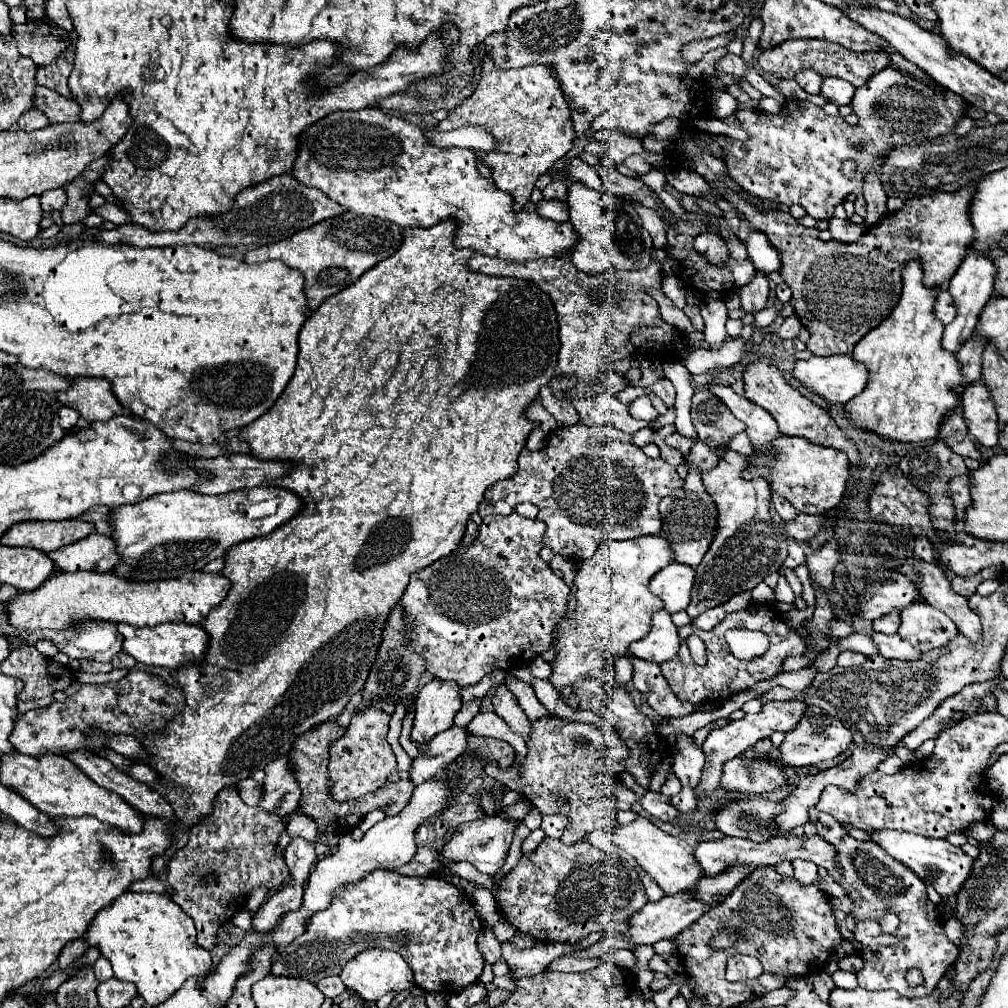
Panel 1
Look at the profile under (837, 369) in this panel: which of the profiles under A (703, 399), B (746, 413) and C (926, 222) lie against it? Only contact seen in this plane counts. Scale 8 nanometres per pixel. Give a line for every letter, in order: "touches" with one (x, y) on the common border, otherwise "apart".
A: apart
B: apart
C: touches (831, 355)

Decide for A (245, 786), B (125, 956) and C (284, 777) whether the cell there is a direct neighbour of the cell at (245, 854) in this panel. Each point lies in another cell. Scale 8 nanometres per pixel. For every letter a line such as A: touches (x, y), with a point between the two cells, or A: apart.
A: touches (242, 799)
B: touches (193, 922)
C: touches (270, 812)

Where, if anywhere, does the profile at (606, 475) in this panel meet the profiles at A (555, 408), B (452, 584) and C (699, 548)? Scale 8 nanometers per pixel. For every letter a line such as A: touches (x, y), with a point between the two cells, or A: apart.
A: touches (569, 425)
B: touches (545, 529)
C: touches (660, 502)

